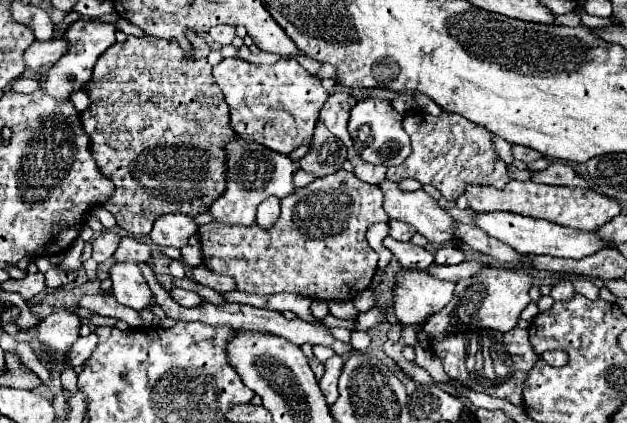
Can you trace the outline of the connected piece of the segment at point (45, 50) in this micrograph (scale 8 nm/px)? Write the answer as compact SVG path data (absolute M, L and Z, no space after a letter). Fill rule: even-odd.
M57 38L51 42L33 42L25 52L23 52L23 62L27 70L39 70L39 66L49 66L55 64L57 58L65 54L65 40Z

